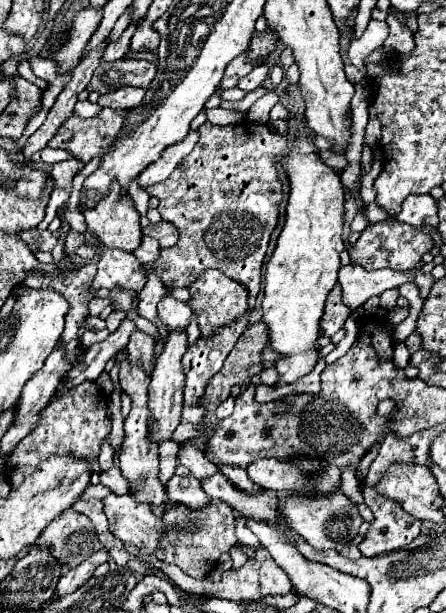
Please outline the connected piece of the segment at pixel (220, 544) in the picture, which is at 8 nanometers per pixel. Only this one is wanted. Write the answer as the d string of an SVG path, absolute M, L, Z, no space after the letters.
M212 499L212 505L208 505L208 509L188 509L186 505L178 505L164 511L164 521L168 521L172 529L176 529L176 539L180 541L180 545L164 545L164 555L160 553L158 559L178 565L194 579L208 577L220 556L229 552L236 543L232 507L224 505L224 501Z

